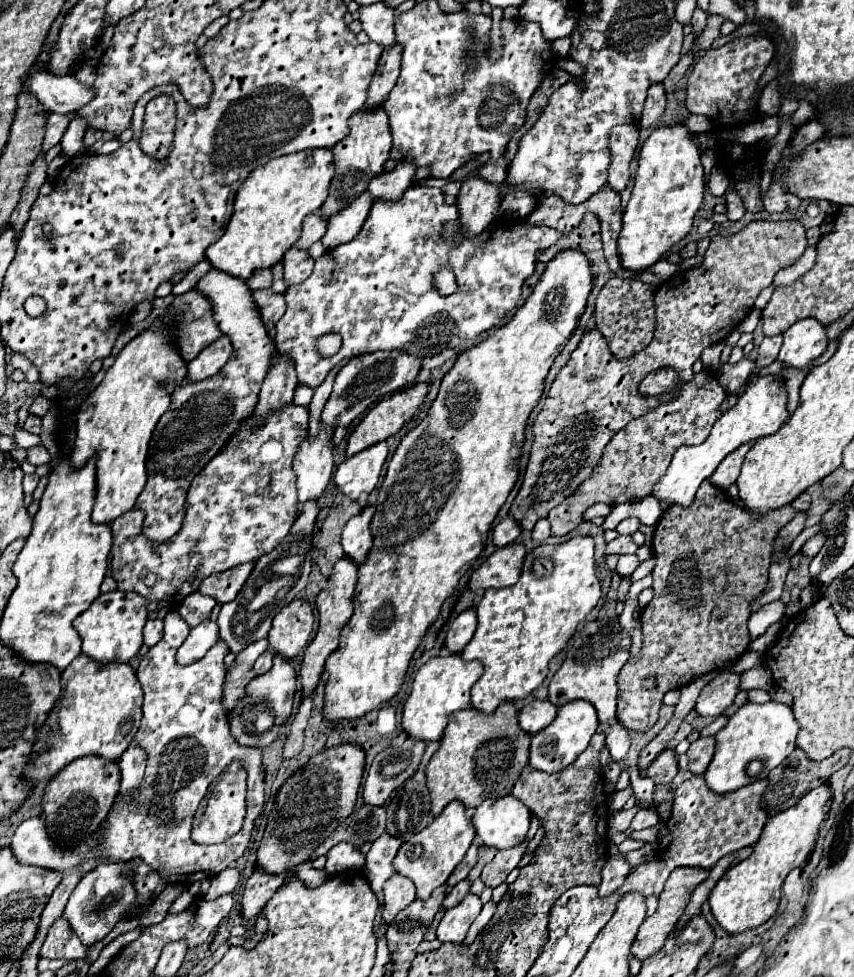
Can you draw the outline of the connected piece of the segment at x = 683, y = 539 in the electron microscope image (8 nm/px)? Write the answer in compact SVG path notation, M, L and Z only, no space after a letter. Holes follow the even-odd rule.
M745 443L721 461L711 477L713 484L705 480L689 509L669 507L669 513L665 511L657 523L653 537L653 555L657 559L653 569L655 597L643 609L643 645L617 677L617 719L627 729L651 729L659 719L661 697L667 689L683 687L693 677L739 659L749 645L749 605L765 591L769 553L779 529L797 513L787 505L777 513L769 513L769 517L755 519L729 499L723 489L737 481L751 447L753 443ZM647 677L655 679L655 691L641 689Z

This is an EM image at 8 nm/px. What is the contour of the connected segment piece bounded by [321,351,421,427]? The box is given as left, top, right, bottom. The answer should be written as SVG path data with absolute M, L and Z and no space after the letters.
M375 351L375 353L365 353L363 357L351 359L339 371L335 379L333 393L321 413L323 423L335 425L335 427L351 425L363 411L373 407L375 401L383 399L389 393L395 393L397 389L411 387L415 383L419 369L421 369L421 359L417 359L411 353L401 353L401 351Z

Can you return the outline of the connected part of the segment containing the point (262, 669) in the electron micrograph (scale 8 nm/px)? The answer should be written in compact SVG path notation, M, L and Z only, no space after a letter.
M265 651L265 653L257 659L257 663L253 665L253 669L257 669L257 675L267 673L271 667L273 667L273 653L271 653L271 651Z

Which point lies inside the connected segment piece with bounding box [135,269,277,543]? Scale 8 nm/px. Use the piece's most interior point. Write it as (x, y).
(204, 415)

